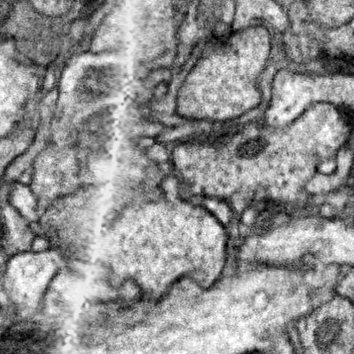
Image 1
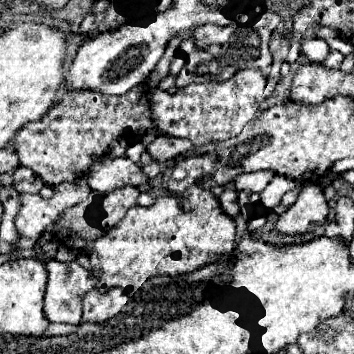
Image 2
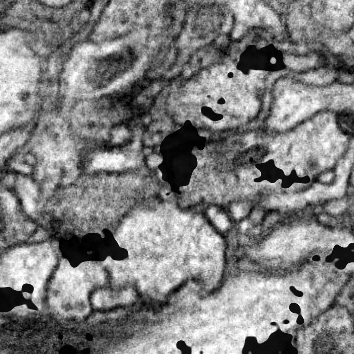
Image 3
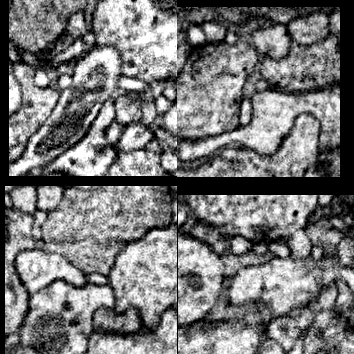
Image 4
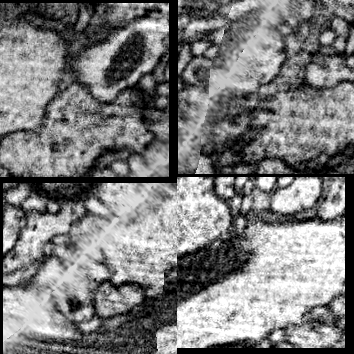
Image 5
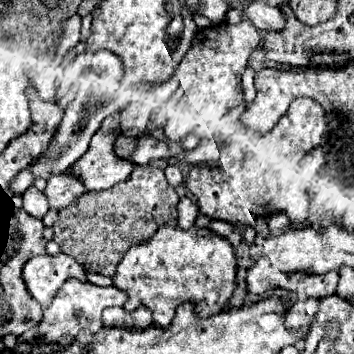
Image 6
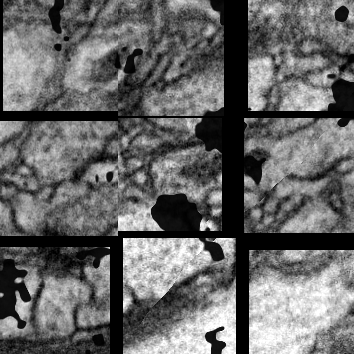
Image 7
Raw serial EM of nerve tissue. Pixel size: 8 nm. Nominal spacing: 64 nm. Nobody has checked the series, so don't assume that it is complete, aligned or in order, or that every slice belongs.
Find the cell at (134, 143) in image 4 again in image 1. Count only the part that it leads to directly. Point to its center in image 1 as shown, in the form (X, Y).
(148, 128)

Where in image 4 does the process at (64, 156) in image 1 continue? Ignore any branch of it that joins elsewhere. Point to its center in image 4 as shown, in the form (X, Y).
(49, 195)

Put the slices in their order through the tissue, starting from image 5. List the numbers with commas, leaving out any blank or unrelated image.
5, 2, 7, 3, 1, 6, 4

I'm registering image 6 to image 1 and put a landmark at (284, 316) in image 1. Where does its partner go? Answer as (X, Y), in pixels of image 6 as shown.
(296, 338)

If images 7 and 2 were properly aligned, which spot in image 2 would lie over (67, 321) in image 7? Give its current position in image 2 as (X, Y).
(74, 314)

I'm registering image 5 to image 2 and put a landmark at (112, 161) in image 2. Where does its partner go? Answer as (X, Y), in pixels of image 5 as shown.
(102, 171)

